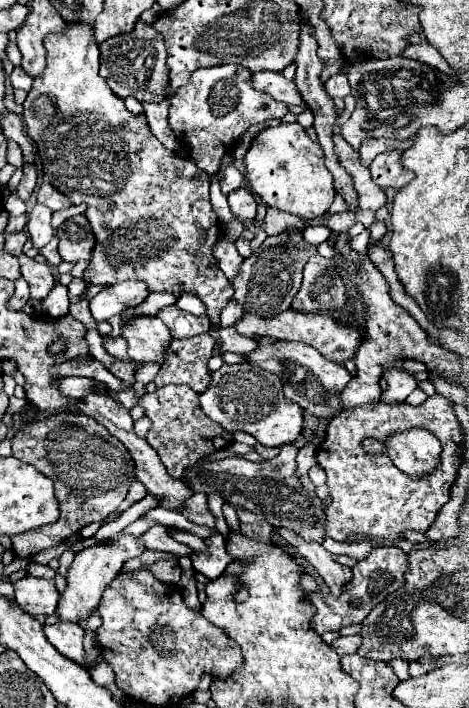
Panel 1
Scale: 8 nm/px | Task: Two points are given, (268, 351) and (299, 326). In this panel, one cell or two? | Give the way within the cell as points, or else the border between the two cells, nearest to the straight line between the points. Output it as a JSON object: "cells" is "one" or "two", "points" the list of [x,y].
{"cells":"two","points":[[252,338],[269,337],[272,341],[304,342],[316,348],[324,357],[330,358],[333,362],[343,363]]}

